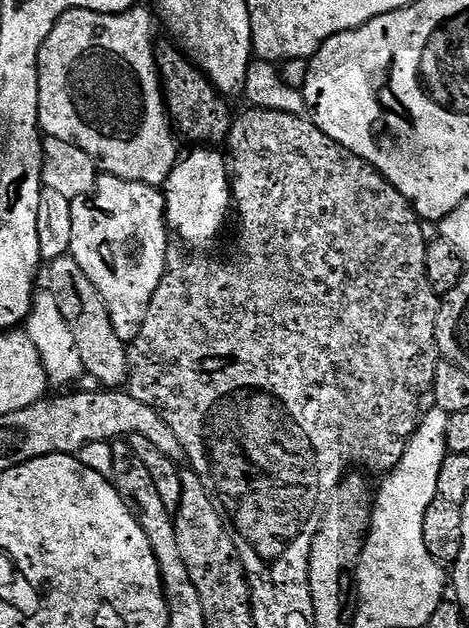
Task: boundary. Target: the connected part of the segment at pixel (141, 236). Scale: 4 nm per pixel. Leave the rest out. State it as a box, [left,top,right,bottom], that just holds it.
[69,173,171,345]

